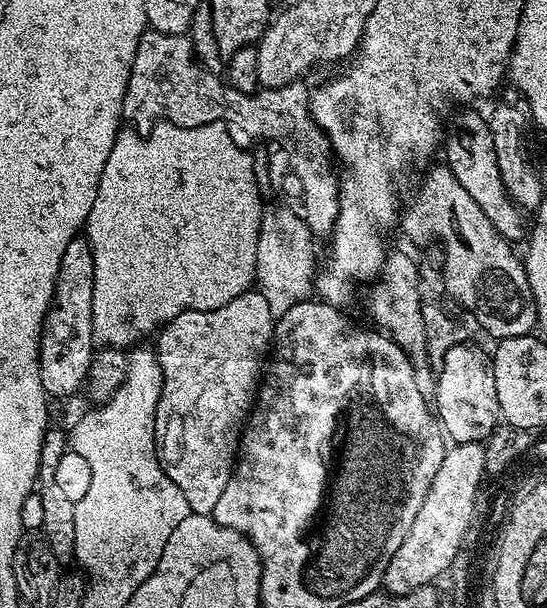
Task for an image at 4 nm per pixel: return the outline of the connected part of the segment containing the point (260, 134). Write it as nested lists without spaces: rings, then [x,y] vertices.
[[[147,31],[139,39],[139,47],[135,51],[135,63],[131,67],[131,79],[127,83],[121,115],[128,124],[130,121],[131,124],[138,125],[133,127],[141,131],[148,130],[159,121],[169,121],[179,127],[203,127],[207,123],[219,121],[229,126],[229,134],[233,136],[235,143],[242,147],[249,147],[252,141],[270,141],[273,144],[273,154],[267,158],[269,185],[281,196],[280,204],[298,216],[313,235],[329,235],[332,234],[341,211],[339,177],[338,174],[337,177],[333,174],[333,165],[329,162],[329,139],[317,125],[313,112],[309,110],[310,90],[305,90],[303,86],[304,84],[294,83],[278,89],[244,93],[234,85],[226,83],[218,74],[209,72],[198,62],[192,40],[188,36]]]

